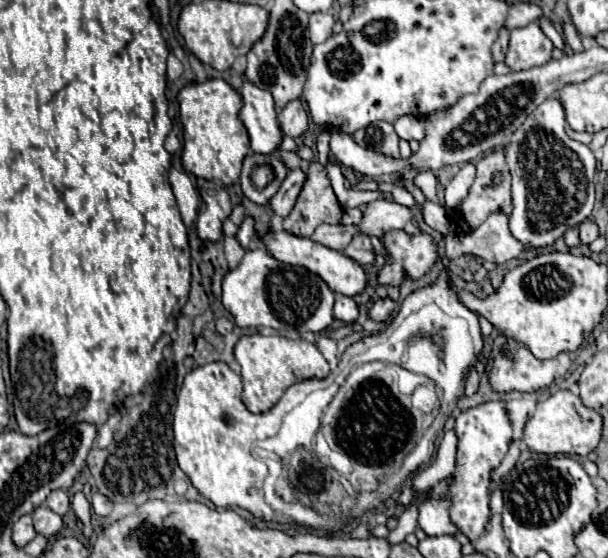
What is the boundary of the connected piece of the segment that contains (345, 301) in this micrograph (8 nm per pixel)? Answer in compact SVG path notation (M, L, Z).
M342 297L342 299L336 299L334 303L334 315L344 321L344 323L354 323L358 319L358 305L354 299L350 297Z

